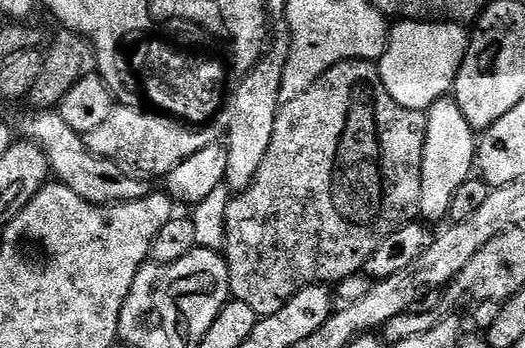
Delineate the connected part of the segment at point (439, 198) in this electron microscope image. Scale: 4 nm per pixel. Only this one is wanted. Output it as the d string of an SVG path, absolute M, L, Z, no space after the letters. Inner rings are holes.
M452 95L436 99L426 114L426 142L420 175L420 203L418 211L421 220L445 222L450 215L452 195L456 195L460 183L471 180L476 169L476 130L464 119L464 111Z

